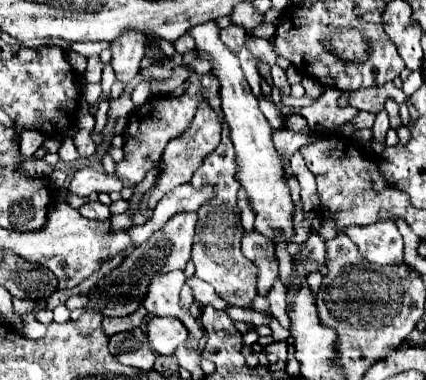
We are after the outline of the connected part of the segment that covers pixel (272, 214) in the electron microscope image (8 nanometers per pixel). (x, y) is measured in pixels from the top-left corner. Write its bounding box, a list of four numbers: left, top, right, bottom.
[187,20,293,242]

